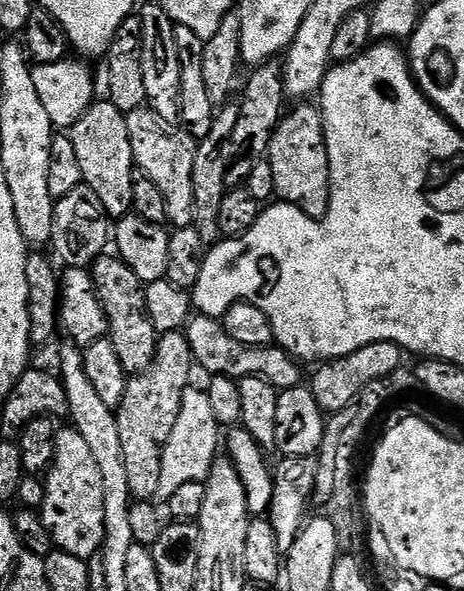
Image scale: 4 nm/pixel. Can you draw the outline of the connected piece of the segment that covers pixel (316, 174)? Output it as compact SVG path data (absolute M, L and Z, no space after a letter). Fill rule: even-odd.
M298 104L294 111L283 113L270 141L265 161L270 162L275 184L273 197L291 202L300 212L322 218L330 203L330 165L321 109L314 104Z

